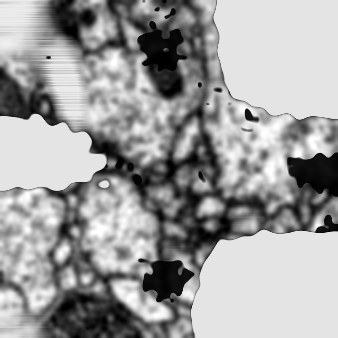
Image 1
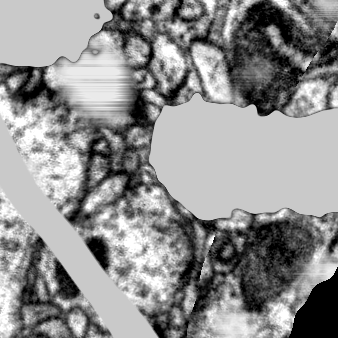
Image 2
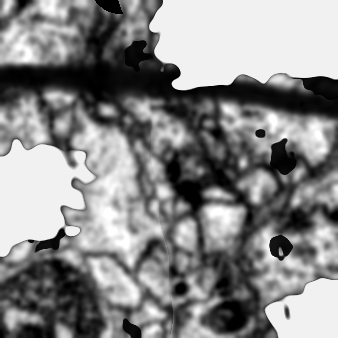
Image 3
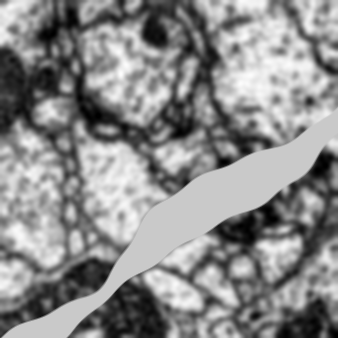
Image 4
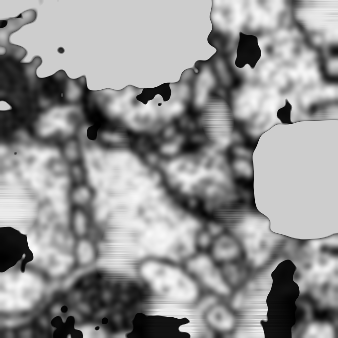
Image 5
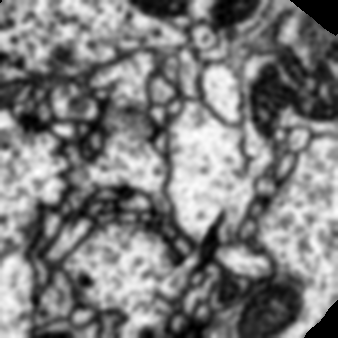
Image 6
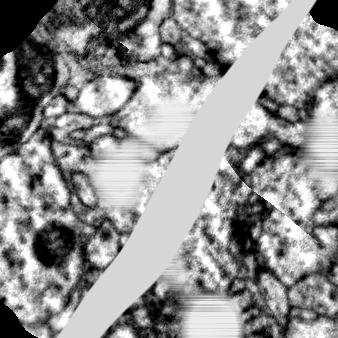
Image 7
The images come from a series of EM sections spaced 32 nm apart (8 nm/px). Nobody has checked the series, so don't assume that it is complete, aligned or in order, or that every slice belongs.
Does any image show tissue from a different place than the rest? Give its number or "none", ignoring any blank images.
none

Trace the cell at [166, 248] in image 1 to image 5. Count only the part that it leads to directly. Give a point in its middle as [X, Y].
[209, 274]

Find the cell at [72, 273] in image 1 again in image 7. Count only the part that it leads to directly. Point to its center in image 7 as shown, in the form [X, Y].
[169, 33]

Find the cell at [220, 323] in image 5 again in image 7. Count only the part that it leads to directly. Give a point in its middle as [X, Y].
[57, 106]

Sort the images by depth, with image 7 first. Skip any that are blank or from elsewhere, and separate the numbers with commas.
7, 6, 5, 4, 3, 2, 1

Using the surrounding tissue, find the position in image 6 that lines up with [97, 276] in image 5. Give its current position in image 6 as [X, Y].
[305, 112]

